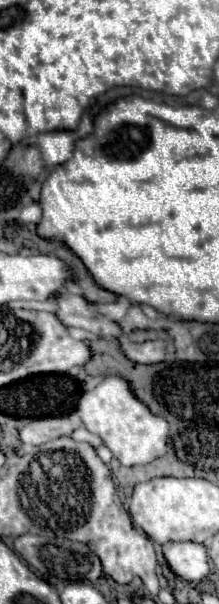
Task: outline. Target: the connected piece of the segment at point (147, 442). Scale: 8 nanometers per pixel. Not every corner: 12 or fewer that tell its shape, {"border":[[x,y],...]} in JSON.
{"border":[[120,377],[78,401],[84,427],[126,467],[166,453],[168,423]]}

